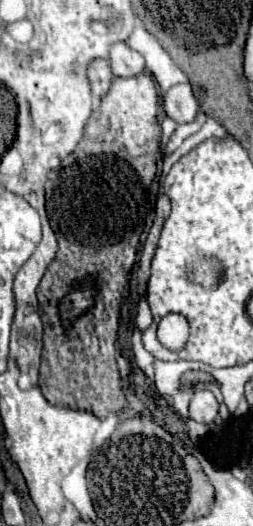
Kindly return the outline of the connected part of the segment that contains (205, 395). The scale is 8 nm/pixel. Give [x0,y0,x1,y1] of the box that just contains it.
[189,389,219,423]

